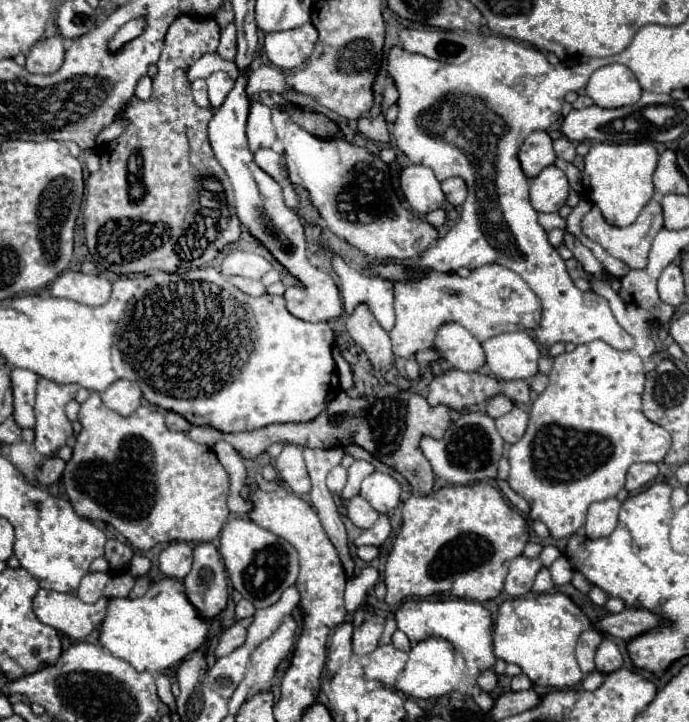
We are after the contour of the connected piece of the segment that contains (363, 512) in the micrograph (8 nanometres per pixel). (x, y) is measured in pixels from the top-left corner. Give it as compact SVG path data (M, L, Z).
M360 495L354 497L346 509L348 509L350 521L360 529L370 529L380 517L380 513L376 513L376 509L372 509L372 505L368 505L368 501L364 501L364 497Z

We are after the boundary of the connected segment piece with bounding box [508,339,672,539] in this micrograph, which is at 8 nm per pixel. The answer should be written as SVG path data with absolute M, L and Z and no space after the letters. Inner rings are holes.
M600 339L588 345L578 345L572 353L556 357L546 391L532 403L530 423L524 437L508 449L508 483L530 503L528 517L542 521L552 537L564 539L574 535L584 525L590 503L616 497L616 493L624 487L630 465L638 461L660 463L670 451L670 433L648 421L642 413L644 381L642 359L634 349L618 351Z

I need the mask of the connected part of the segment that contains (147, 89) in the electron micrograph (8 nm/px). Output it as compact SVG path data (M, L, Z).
M146 75L136 85L136 97L138 99L150 99L150 95L152 95L152 79Z

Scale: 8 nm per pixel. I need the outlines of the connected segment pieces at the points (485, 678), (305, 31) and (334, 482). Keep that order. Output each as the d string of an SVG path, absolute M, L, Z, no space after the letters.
M482 671L478 677L478 687L484 689L486 693L492 693L496 687L496 675L492 671Z
M312 23L290 31L265 34L264 51L268 59L280 69L300 67L310 57L318 41L318 31Z
M336 465L328 473L328 489L330 489L330 493L340 493L344 489L344 485L346 485L346 479L348 479L346 469L342 465Z

